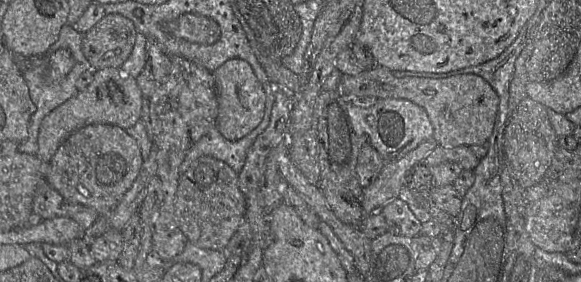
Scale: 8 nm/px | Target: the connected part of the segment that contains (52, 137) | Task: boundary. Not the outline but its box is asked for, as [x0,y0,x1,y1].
[36,68,143,163]

